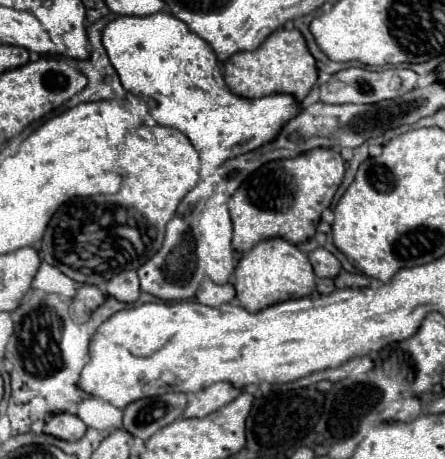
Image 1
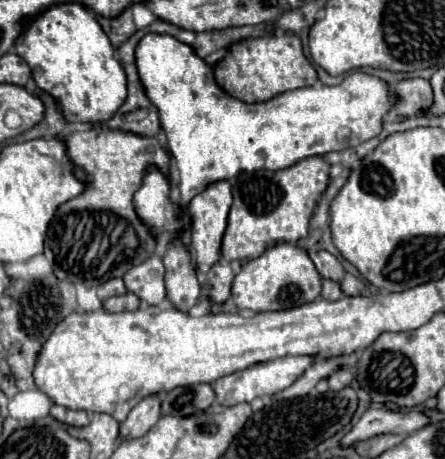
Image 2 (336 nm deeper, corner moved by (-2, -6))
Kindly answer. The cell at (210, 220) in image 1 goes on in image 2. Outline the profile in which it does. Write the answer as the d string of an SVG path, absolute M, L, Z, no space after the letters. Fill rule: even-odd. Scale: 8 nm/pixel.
M222 180L216 184L210 184L204 192L194 196L190 202L190 220L192 220L192 250L194 250L194 262L200 274L206 274L218 260L220 260L220 246L222 236L228 224L228 212L232 206L232 194L230 194L230 182ZM194 212L194 214L192 214Z

